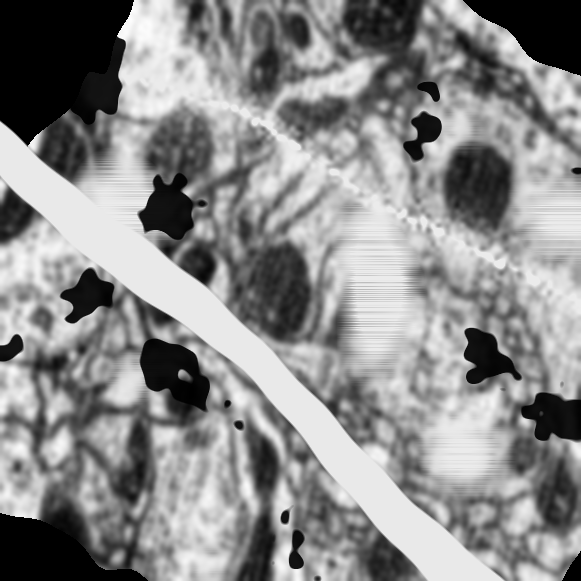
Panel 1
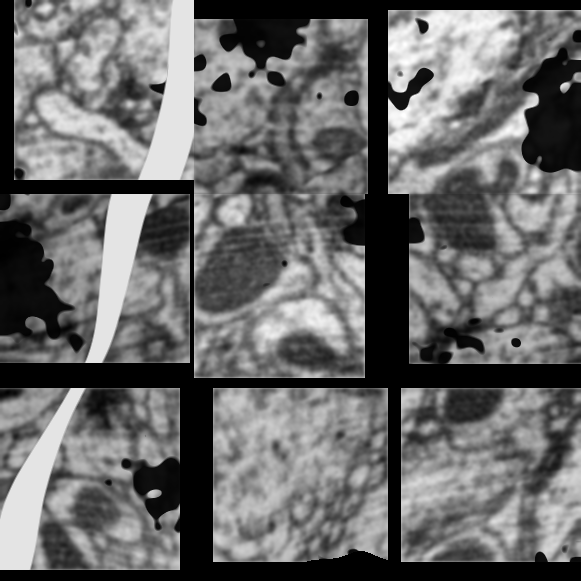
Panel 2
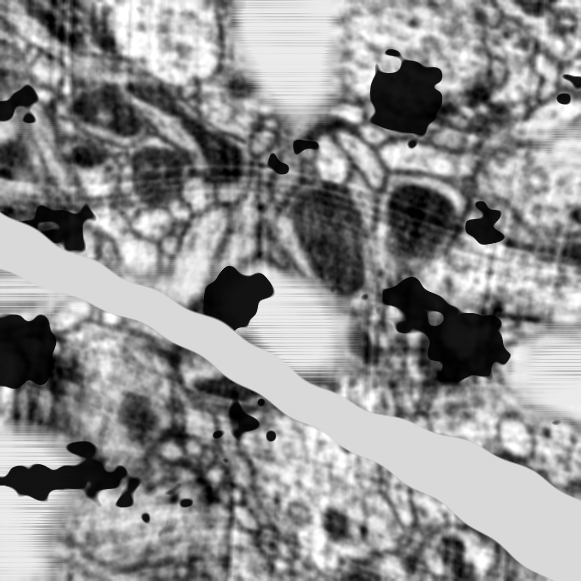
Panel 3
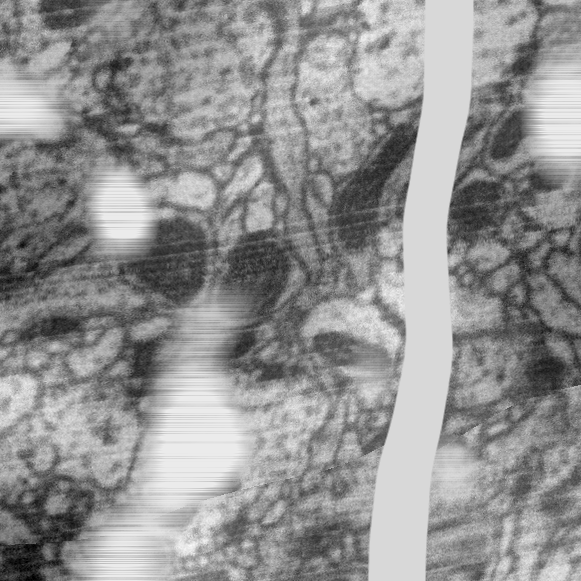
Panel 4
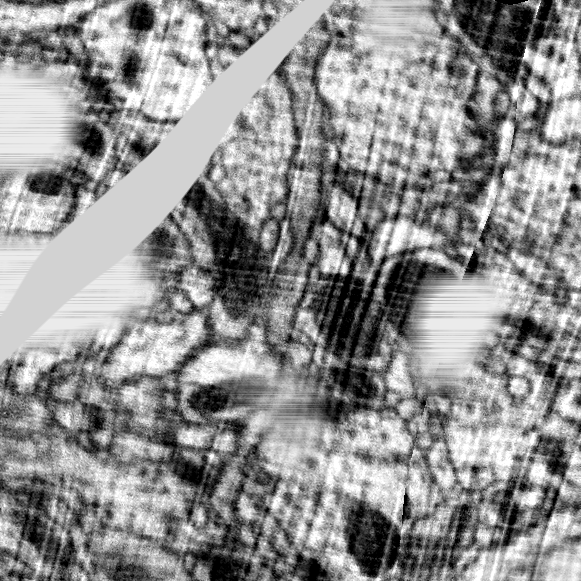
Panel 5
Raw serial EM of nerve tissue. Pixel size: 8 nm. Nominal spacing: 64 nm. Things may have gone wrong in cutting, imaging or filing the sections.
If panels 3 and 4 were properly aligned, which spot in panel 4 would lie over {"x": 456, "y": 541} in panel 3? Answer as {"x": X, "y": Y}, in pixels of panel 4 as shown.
{"x": 78, "y": 491}

